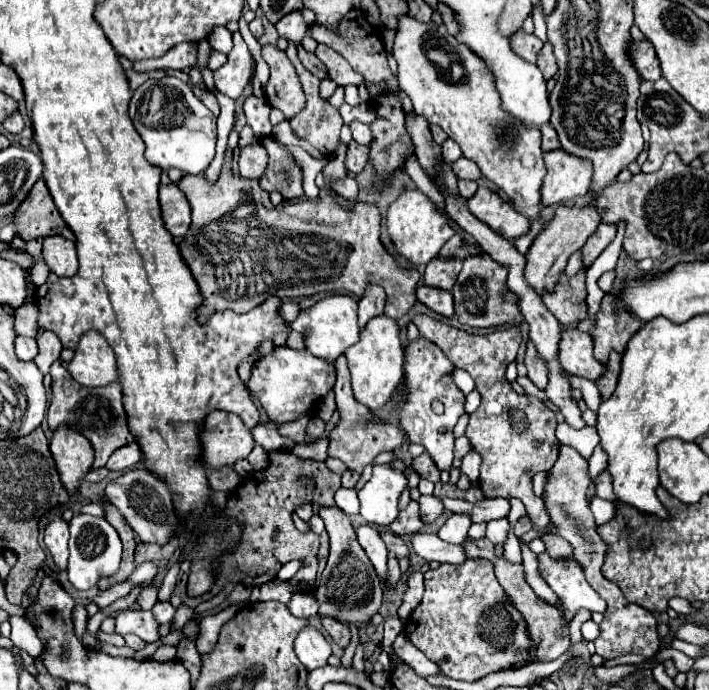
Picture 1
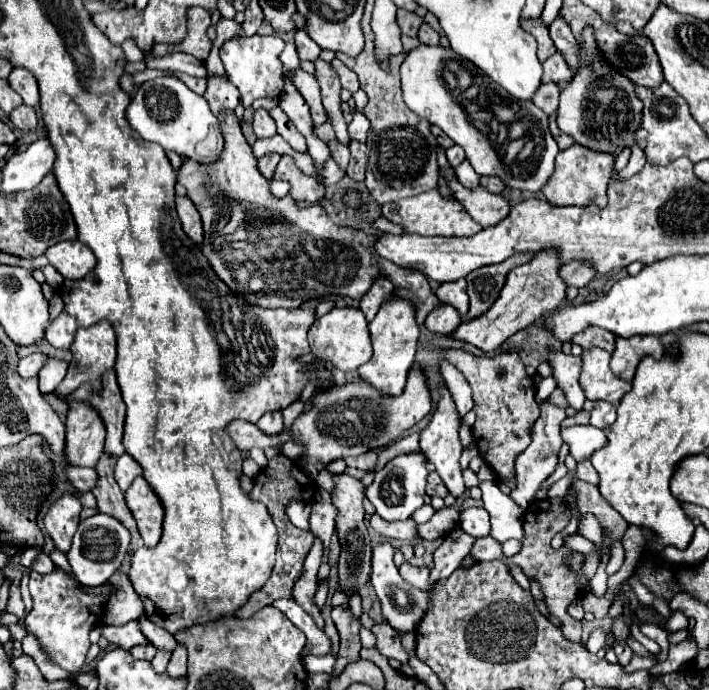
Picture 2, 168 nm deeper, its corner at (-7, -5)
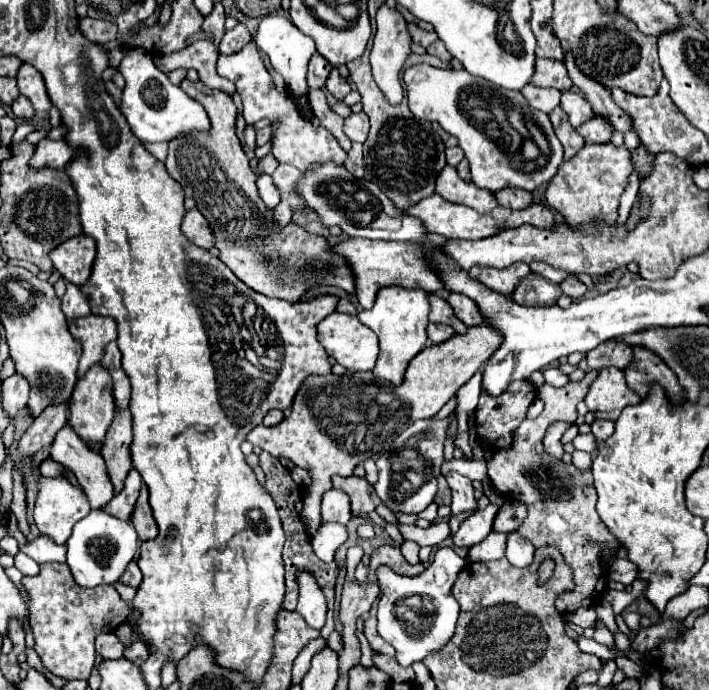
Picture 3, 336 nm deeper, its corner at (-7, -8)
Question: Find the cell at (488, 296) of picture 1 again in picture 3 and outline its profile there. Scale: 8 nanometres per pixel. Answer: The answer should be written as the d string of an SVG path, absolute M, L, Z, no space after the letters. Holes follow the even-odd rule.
M514 264L510 270L490 270L490 268L474 268L470 270L470 276L484 284L488 290L494 290L498 294L510 296L514 286L520 278L524 278L530 272L530 266L526 264Z

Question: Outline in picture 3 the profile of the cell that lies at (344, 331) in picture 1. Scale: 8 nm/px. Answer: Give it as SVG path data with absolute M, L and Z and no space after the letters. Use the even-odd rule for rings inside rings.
M332 312L318 324L318 342L346 370L372 370L378 358L378 338L356 316Z

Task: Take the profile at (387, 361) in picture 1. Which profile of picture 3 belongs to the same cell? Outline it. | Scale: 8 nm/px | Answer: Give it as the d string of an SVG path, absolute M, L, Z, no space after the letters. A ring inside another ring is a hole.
M400 286L382 288L376 296L376 304L372 306L372 310L362 310L356 314L360 318L360 322L366 324L368 328L372 328L380 340L378 362L372 370L372 374L376 378L384 378L384 380L392 382L394 386L402 384L408 362L424 348L424 342L428 338L426 326L428 326L428 312L430 312L426 294L428 292L420 290L420 288L412 288L412 290L400 288Z

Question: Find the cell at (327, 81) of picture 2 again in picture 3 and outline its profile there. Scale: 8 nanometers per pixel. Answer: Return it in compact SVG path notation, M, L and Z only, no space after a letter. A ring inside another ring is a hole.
M334 68L332 72L330 72L330 76L328 76L328 80L326 80L326 88L338 98L338 100L342 100L352 88L350 88L350 84L338 74L338 70Z

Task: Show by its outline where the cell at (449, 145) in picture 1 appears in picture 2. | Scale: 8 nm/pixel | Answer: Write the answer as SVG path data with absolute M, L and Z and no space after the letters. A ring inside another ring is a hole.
M452 145L450 149L446 149L446 157L450 161L452 167L458 167L466 157L464 157L464 149L460 145Z

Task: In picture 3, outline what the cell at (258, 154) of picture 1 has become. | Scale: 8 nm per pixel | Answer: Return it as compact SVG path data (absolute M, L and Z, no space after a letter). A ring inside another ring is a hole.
M266 154L264 158L260 158L256 166L258 174L272 174L276 168L278 168L278 160L272 154Z

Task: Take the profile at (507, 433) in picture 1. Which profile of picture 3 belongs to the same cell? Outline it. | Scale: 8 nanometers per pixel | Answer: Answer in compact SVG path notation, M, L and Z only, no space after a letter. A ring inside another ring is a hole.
M516 380L516 382L510 382L510 386L506 388L506 392L502 392L500 396L492 398L488 392L480 394L480 402L478 402L478 408L476 408L476 414L474 414L474 420L476 420L476 434L478 434L478 440L482 442L484 448L488 450L500 450L500 448L508 448L512 444L512 438L514 438L514 430L520 426L520 422L526 418L526 412L530 408L530 404L534 402L538 390L532 382L528 380Z

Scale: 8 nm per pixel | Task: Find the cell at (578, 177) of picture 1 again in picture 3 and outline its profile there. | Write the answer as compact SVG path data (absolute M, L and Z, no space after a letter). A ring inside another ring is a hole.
M586 144L582 150L578 150L576 156L572 156L570 160L566 160L558 166L556 176L548 182L548 188L546 188L546 204L550 208L558 210L558 214L564 220L568 220L570 224L586 226L594 218L600 218L600 220L606 220L612 224L618 218L620 194L626 188L626 178L630 172L632 172L632 158L630 158L628 148L616 148L614 144Z

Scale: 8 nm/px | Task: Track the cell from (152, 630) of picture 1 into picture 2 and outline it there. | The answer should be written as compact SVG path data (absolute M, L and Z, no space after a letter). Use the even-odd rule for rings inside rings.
M130 621L122 627L112 627L112 625L104 625L102 627L102 637L108 639L108 643L130 651L136 645L146 645L148 639L142 635L140 627L136 621Z

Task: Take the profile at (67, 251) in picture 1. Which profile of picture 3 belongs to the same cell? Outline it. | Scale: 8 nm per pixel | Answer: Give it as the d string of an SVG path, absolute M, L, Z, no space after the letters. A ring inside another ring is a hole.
M84 234L62 242L62 246L50 252L54 270L58 270L62 278L78 286L90 278L94 258L96 258L96 244L90 236Z

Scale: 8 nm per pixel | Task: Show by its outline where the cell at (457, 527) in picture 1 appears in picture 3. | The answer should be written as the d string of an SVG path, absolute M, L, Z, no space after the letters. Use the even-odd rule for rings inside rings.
M438 548L434 562L418 576L400 576L388 566L378 566L378 584L380 600L377 604L377 631L386 642L396 648L396 660L400 666L410 666L416 660L422 660L426 654L440 650L450 636L458 620L460 606L452 598L450 588L456 582L458 572L466 566L466 560L454 552L454 548Z

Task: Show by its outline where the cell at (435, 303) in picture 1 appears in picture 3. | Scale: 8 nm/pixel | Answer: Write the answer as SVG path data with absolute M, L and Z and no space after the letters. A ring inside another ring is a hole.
M428 324L428 338L434 344L440 344L444 340L448 340L454 334L454 328L450 328L448 324Z

